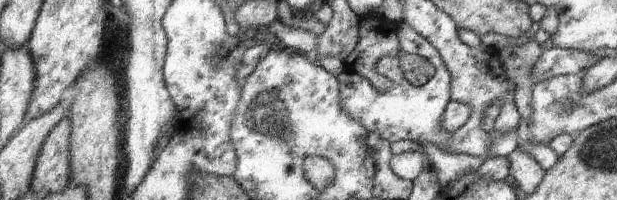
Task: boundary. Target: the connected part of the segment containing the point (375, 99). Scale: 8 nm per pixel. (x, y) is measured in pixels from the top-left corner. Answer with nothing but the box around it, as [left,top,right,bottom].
[338,21,454,155]

